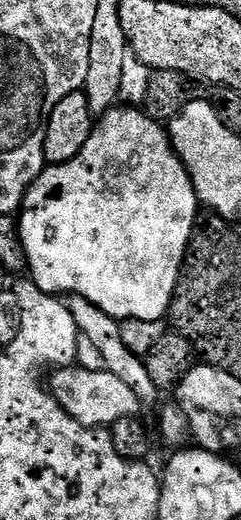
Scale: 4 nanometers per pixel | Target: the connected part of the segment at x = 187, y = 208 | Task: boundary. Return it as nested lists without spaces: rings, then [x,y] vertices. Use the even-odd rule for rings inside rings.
[[[118,104],[96,119],[91,136],[87,140],[87,144],[83,144],[83,152],[79,152],[79,156],[58,166],[46,165],[40,176],[29,186],[19,211],[21,243],[25,249],[28,273],[33,273],[30,274],[31,281],[43,292],[54,296],[76,296],[91,300],[91,304],[95,304],[100,310],[107,312],[107,316],[118,320],[126,318],[159,320],[168,315],[177,282],[185,268],[189,222],[193,222],[193,190],[189,190],[185,165],[182,164],[181,157],[173,149],[168,129],[162,123],[149,117],[144,109],[134,108],[128,104]]]

